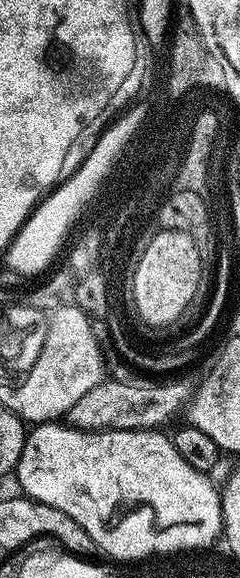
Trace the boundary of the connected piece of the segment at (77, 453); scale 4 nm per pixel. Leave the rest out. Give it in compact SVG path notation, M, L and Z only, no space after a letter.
M62 421L31 426L26 432L26 440L16 468L18 483L22 486L21 494L27 499L35 499L44 505L52 505L52 509L60 509L60 513L68 513L68 517L72 517L72 521L76 521L76 525L80 525L84 533L92 537L94 546L99 552L102 550L104 554L111 555L119 561L125 561L129 555L146 557L146 551L166 551L166 547L190 547L190 543L201 543L204 547L210 547L217 539L219 541L224 531L222 497L219 488L217 486L214 488L214 483L210 480L211 476L207 472L192 469L192 465L188 465L188 461L184 461L184 457L176 453L176 445L169 434L162 434L166 433L158 429L153 431L85 431L81 427L67 425Z

